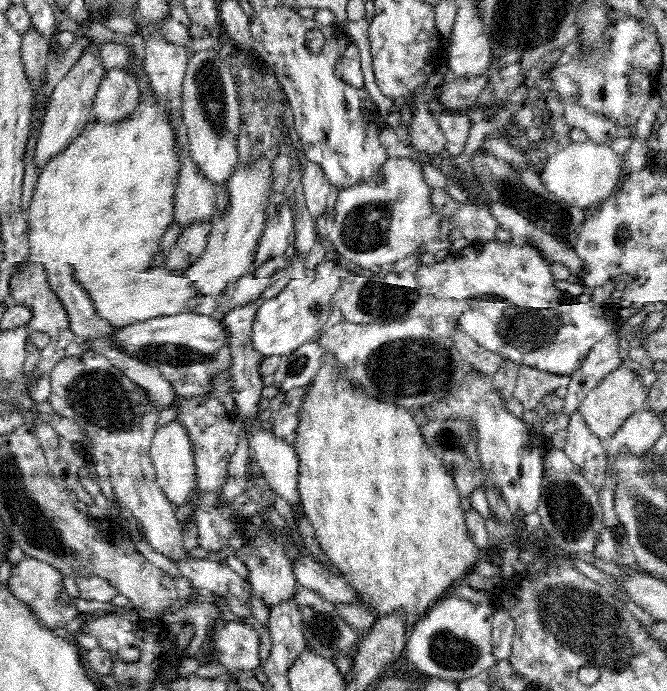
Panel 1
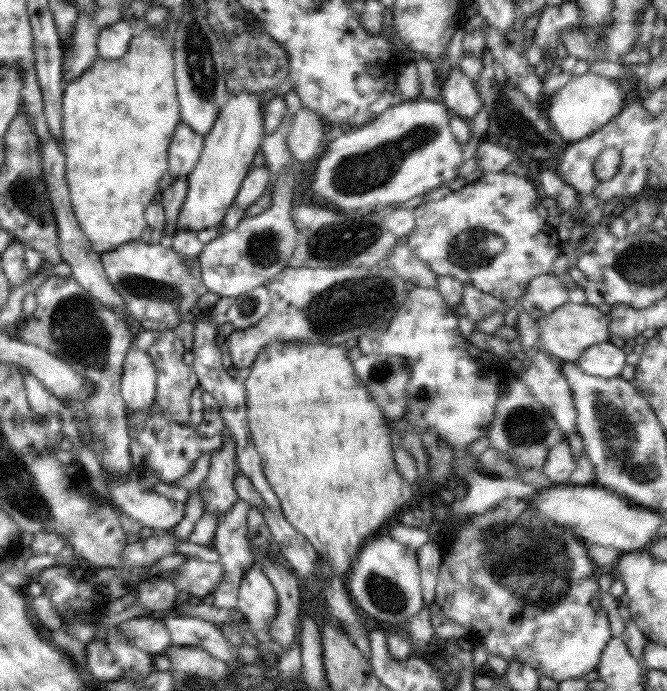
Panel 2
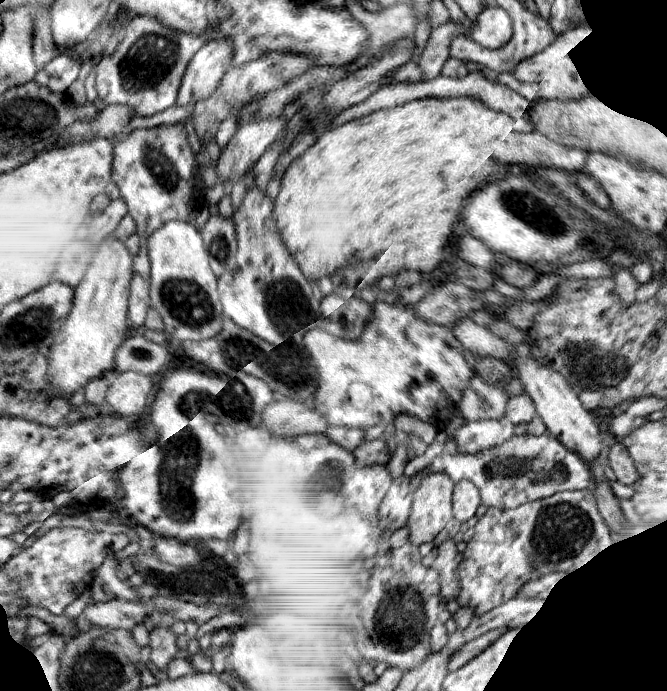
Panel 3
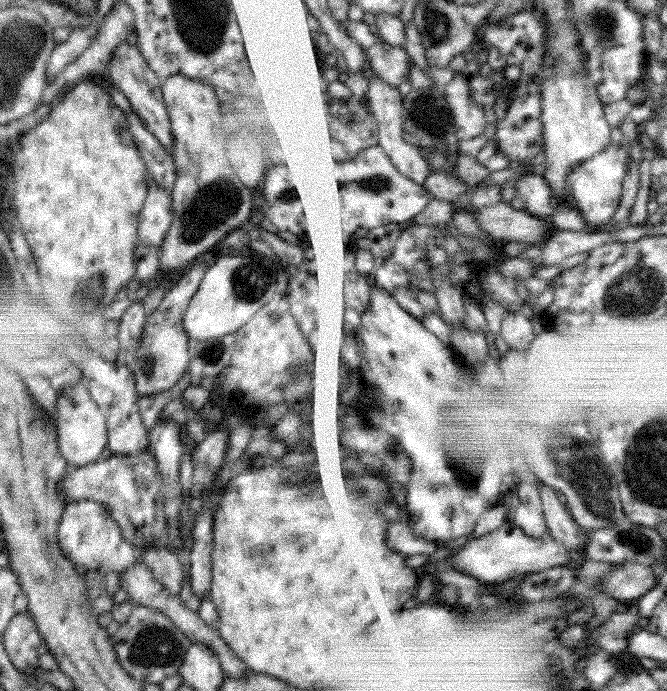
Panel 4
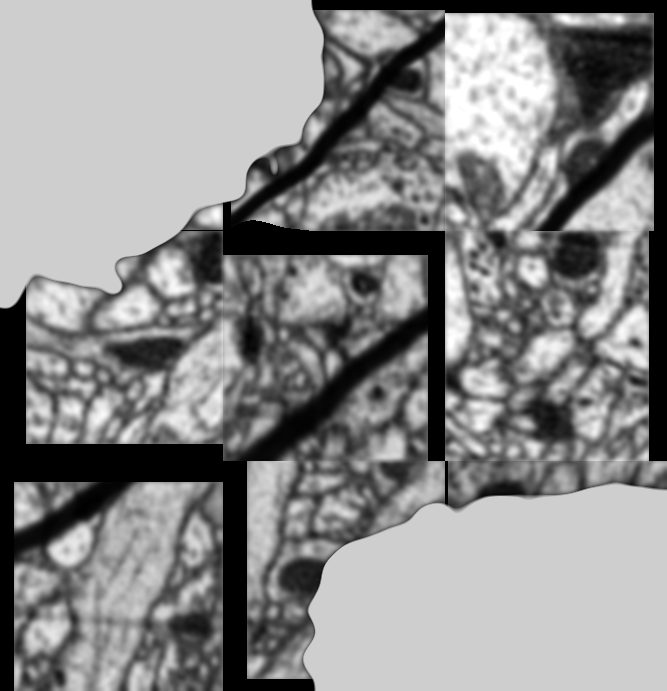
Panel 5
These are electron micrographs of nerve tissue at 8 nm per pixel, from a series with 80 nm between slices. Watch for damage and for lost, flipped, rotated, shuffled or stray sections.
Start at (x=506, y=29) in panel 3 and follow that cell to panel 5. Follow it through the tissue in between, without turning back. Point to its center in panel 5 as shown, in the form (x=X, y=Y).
(x=169, y=275)

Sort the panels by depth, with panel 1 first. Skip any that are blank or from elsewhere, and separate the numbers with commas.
1, 2, 3, 4, 5

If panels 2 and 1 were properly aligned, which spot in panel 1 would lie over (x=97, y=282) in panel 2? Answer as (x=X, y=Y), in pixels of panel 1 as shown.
(x=123, y=355)

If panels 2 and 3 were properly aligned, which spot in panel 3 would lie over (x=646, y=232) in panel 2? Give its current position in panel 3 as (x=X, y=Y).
(x=375, y=647)

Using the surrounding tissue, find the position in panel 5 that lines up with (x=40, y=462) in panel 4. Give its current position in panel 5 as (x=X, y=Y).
(x=108, y=566)

